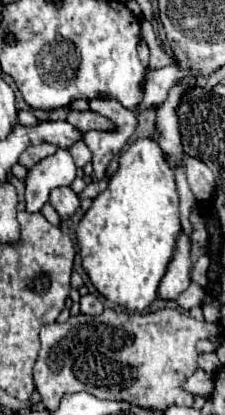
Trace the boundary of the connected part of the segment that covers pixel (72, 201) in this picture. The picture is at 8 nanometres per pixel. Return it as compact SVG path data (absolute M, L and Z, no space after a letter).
M67 186L51 190L49 202L51 202L51 206L59 212L61 218L73 216L73 212L79 208L79 198L77 198L77 194L75 194L71 188L67 188Z

